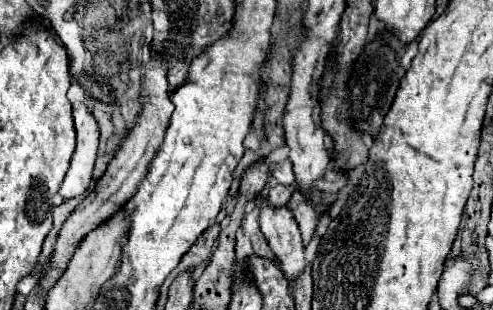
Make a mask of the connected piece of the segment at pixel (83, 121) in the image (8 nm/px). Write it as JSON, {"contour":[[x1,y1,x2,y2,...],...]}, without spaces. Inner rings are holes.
{"contour":[[74,102,74,126,76,126,76,152,72,156,66,178,60,186,60,194,64,200,80,196,92,178,94,160,98,154,98,122,94,114,82,102]]}

